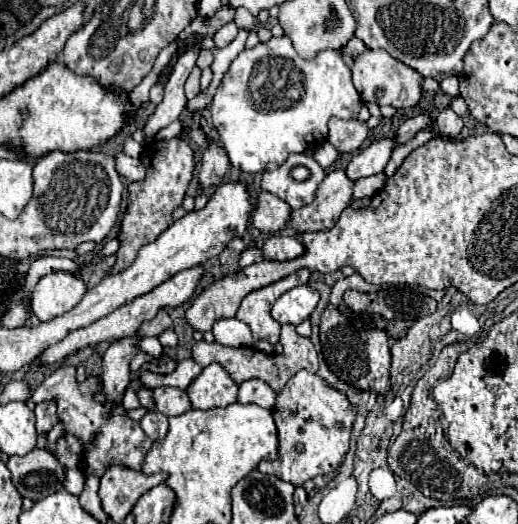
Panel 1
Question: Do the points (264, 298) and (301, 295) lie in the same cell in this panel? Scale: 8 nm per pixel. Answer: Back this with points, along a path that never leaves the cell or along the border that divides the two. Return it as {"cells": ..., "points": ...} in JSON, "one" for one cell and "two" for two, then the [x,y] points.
{"cells":"two","points":[[281,325],[271,315],[272,306],[274,306],[276,300],[282,294],[288,292],[288,290],[296,288],[296,286],[309,285]]}

